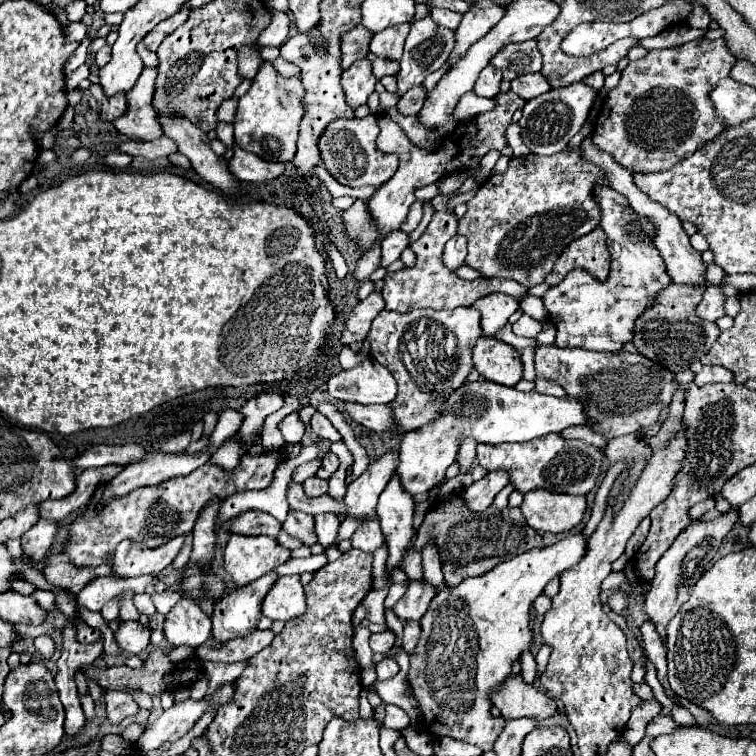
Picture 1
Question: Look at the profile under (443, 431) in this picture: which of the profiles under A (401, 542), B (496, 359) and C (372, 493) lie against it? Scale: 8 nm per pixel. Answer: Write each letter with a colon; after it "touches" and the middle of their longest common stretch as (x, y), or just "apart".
A: touches (401, 485)
B: touches (499, 384)
C: touches (398, 461)

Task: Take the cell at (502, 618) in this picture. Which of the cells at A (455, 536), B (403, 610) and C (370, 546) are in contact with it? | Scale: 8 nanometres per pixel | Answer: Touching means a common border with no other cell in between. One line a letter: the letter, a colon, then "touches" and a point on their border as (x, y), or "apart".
A: touches (493, 566)
B: touches (428, 605)
C: apart

